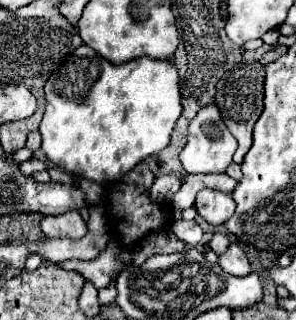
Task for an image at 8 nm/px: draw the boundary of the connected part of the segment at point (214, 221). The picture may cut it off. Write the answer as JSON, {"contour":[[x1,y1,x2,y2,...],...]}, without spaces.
{"contour":[[203,189,197,195,195,203,199,215,209,223,209,225,223,225,233,213,235,213,235,201,231,195,215,191,215,189]]}

